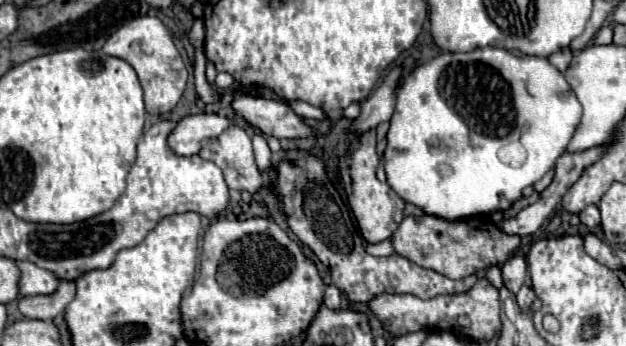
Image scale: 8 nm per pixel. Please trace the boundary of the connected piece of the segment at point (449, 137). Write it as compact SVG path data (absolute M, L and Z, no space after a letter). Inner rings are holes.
M492 46L476 48L476 50L466 52L466 54L464 52L456 52L456 54L444 52L436 58L432 58L430 62L414 68L400 84L396 112L390 120L390 130L388 130L388 148L384 152L388 184L396 190L396 194L400 198L404 198L410 204L420 206L424 212L436 212L436 216L476 216L476 212L490 214L494 210L508 210L522 196L522 190L526 186L532 186L536 180L540 180L554 166L558 154L562 154L566 150L566 144L570 142L570 138L580 122L580 116L582 116L580 102L576 100L572 88L564 80L564 74L558 68L554 68L546 58L519 55L504 48L492 48ZM510 140L518 140L522 144L522 148L526 150L526 158L522 160L522 164L516 164L516 162L512 164L512 162L500 160L498 154L506 144L510 144Z

